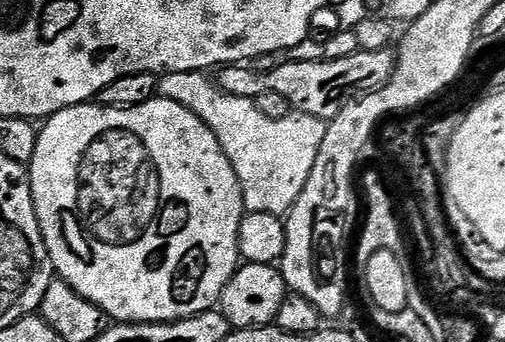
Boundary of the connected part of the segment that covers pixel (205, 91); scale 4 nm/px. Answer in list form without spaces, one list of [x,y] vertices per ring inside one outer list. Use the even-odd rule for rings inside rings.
[[[202,71],[161,75],[159,98],[172,99],[206,121],[238,177],[245,212],[287,216],[310,177],[310,169],[314,169],[314,161],[318,161],[318,149],[322,149],[322,137],[326,137],[328,123],[299,113],[287,115],[285,119],[266,117],[253,100],[226,95],[208,77]]]

